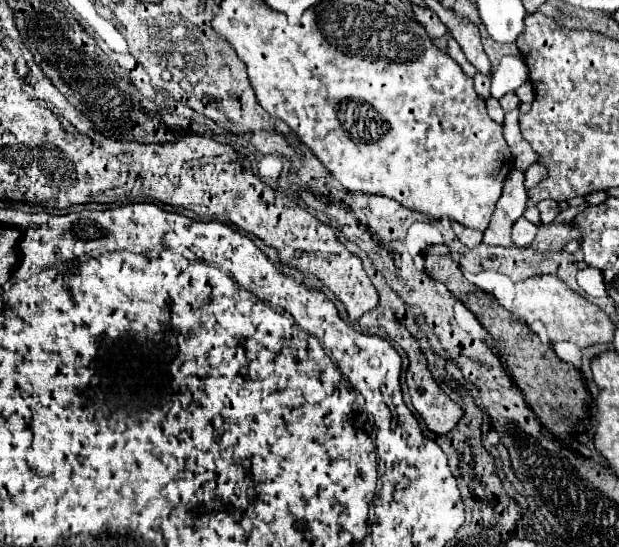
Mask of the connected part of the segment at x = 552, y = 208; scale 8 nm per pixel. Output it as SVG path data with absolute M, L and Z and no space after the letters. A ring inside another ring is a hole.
M544 199L544 201L536 203L536 207L538 207L538 211L540 211L540 219L542 219L542 223L550 223L550 221L554 221L556 215L560 213L558 203L552 201L552 199Z

